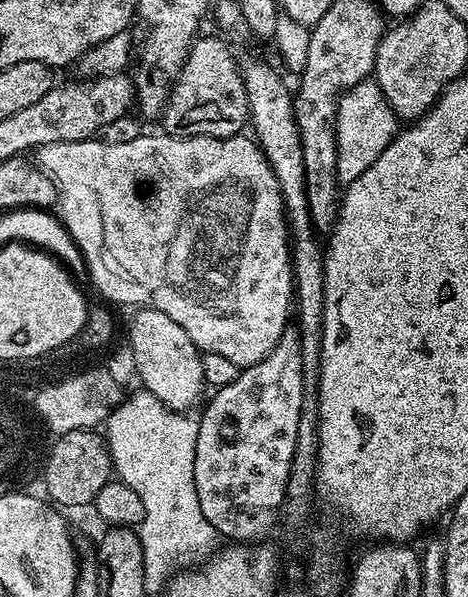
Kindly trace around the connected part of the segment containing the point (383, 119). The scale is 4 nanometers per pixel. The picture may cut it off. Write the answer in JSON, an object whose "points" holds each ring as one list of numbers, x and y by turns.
{"points":[[372,79,357,83,340,95,338,114,335,118,335,146,340,185,351,184,361,176,380,157,395,136,399,128,399,119,388,104,383,91]]}

